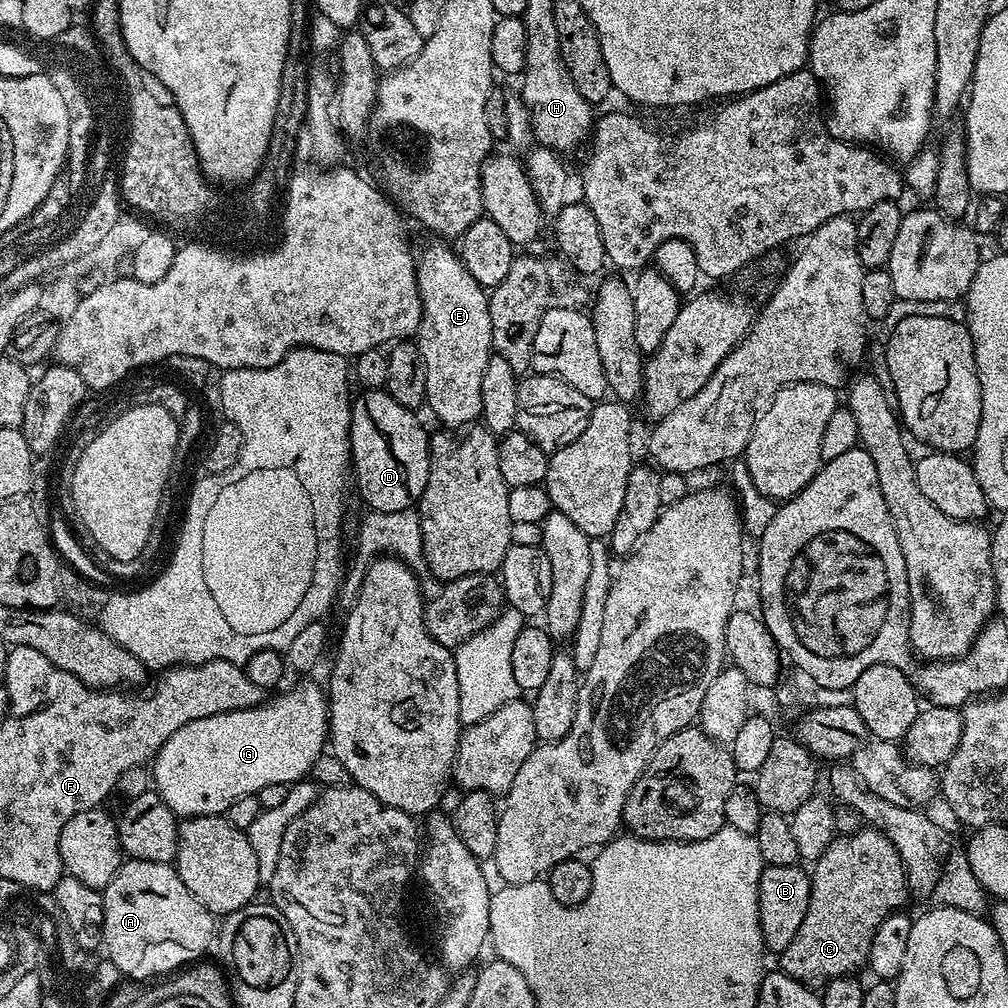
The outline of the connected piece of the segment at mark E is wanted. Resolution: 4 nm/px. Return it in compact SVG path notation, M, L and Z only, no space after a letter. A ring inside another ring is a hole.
M432 242L424 249L419 249L418 259L416 262L416 285L420 291L420 301L422 302L423 318L420 320L420 328L414 337L416 349L422 354L422 362L426 370L426 394L424 399L427 407L432 407L432 412L444 424L464 424L463 426L472 426L480 420L480 411L482 410L482 374L486 371L486 362L494 355L492 350L492 331L490 330L490 306L488 305L489 293L474 278L470 278L470 270L460 261L459 255L447 248L447 243Z

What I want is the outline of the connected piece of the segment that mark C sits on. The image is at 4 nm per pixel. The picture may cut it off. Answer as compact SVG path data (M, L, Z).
M867 826L861 828L859 832L855 832L853 836L837 835L833 838L828 849L811 865L810 875L812 877L812 889L810 890L810 906L806 906L806 918L802 918L802 926L798 926L798 934L794 934L794 942L790 942L790 946L786 946L786 950L779 953L778 960L780 960L780 964L778 964L778 968L779 971L784 972L790 978L794 978L798 983L804 984L807 988L820 990L834 978L859 973L859 968L863 969L867 965L868 951L878 926L882 926L882 922L887 916L892 915L894 912L899 912L905 907L904 903L910 900L910 889L908 877L904 875L904 867L900 861L900 855L898 850L894 850L890 838L886 838L886 834L882 834L877 828Z

